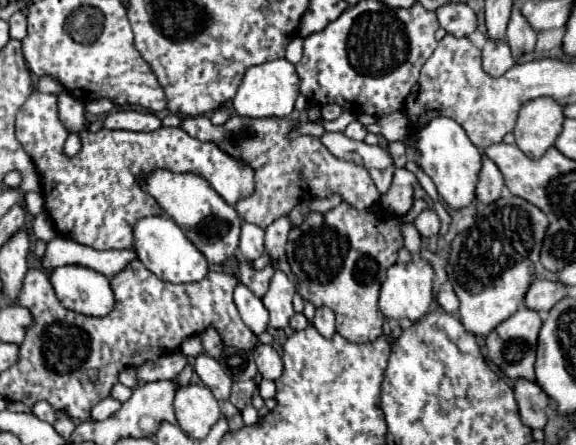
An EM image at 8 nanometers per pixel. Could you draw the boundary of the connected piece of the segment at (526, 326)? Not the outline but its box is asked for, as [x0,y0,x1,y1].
[487,307,541,381]

